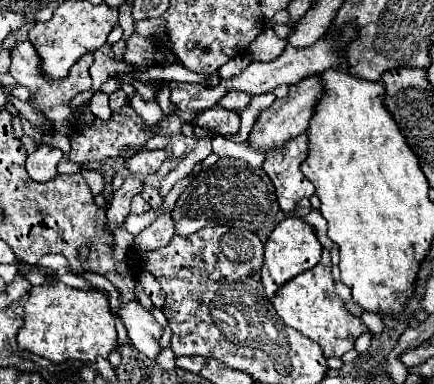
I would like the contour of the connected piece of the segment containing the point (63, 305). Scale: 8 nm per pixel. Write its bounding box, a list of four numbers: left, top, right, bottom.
[18,284,118,362]

